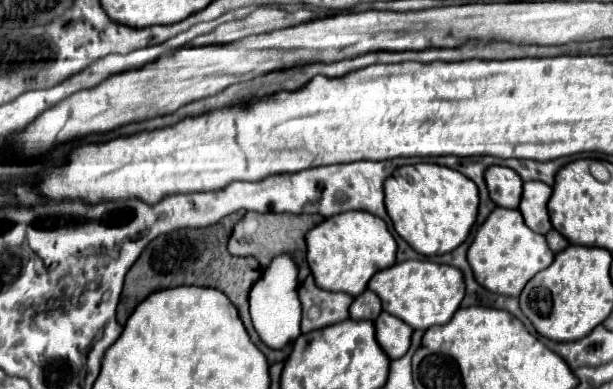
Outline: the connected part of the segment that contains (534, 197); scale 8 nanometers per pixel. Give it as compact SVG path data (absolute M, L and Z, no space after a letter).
M536 180L524 182L524 192L518 210L524 216L526 226L538 234L546 234L552 228L548 218L548 208L546 208L550 196L552 196L552 188L548 184Z

